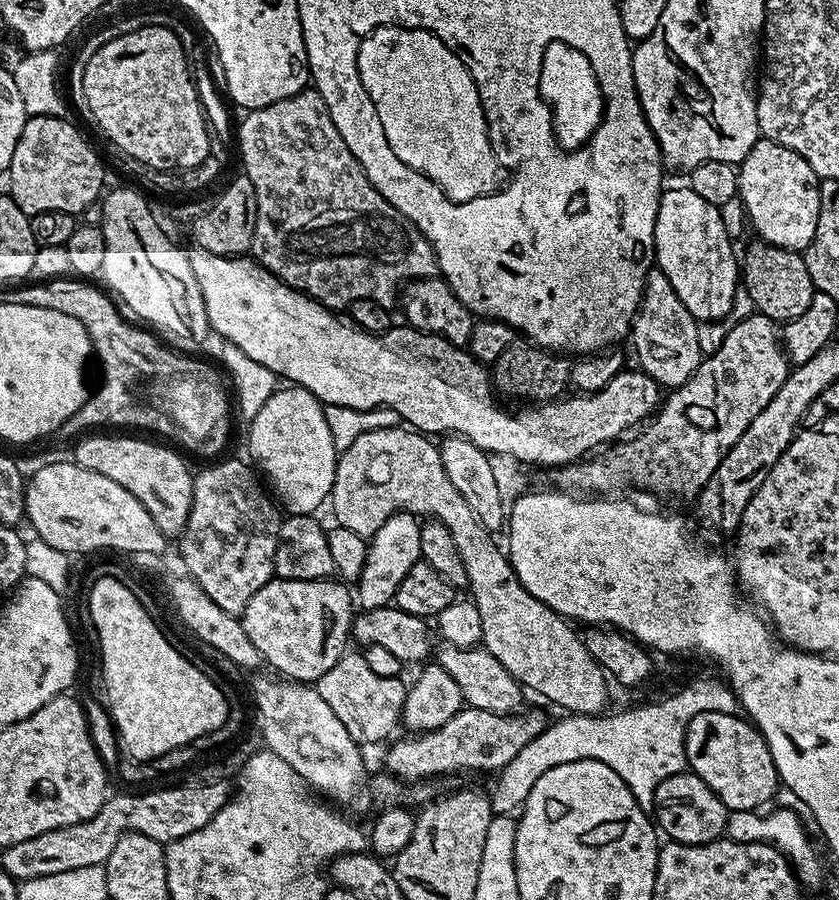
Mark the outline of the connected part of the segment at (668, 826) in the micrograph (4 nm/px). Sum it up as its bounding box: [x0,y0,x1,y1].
[654,770,728,844]

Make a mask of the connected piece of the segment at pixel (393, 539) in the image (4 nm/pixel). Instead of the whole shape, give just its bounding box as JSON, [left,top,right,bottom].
[356,512,420,611]

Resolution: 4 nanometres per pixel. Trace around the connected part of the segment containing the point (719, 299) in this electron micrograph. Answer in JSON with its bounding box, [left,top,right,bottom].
[654,186,742,322]

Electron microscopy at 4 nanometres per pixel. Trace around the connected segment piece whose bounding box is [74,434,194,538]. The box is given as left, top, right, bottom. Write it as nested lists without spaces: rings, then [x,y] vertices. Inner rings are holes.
[[[88,434],[83,437],[84,440],[81,442],[80,445],[77,446],[76,448],[76,456],[74,455],[74,460],[75,463],[81,464],[83,468],[86,470],[94,470],[94,474],[103,474],[105,478],[111,478],[113,482],[118,482],[118,486],[123,486],[126,490],[130,490],[130,494],[134,494],[134,498],[138,498],[138,502],[142,502],[142,506],[146,506],[146,510],[150,514],[152,518],[154,518],[154,522],[158,526],[158,530],[162,530],[162,534],[164,535],[165,538],[176,538],[183,533],[184,528],[188,524],[188,519],[190,518],[190,512],[192,510],[192,481],[194,479],[194,472],[193,469],[188,469],[188,464],[186,461],[183,460],[182,457],[179,456],[181,453],[177,451],[175,447],[172,448],[163,448],[162,445],[160,444],[155,444],[160,443],[157,442],[155,439],[152,438],[144,438],[148,440],[139,440],[138,437],[139,435],[136,434],[112,434],[116,436],[100,436],[104,434]]]

